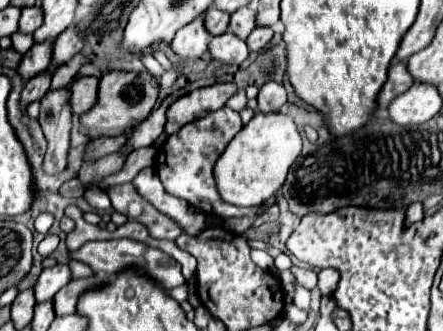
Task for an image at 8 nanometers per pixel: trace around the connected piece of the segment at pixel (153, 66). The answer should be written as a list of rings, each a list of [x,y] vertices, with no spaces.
[[[143,53],[139,59],[143,61],[143,65],[147,67],[147,71],[149,71],[149,73],[153,73],[153,75],[157,75],[157,77],[161,77],[161,75],[163,75],[163,67],[159,65],[159,61],[157,61],[151,53]]]

